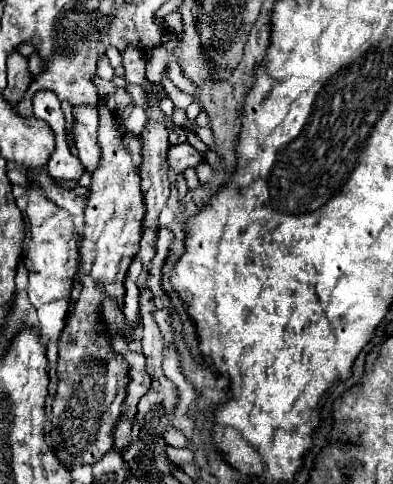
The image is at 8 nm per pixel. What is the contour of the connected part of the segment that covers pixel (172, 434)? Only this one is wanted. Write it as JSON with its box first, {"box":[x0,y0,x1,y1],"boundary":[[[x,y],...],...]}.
{"box":[162,428,188,448],"boundary":[[[170,428],[162,434],[162,440],[168,444],[168,446],[174,446],[174,448],[186,448],[188,446],[188,438],[184,438],[184,434],[176,428]]]}

